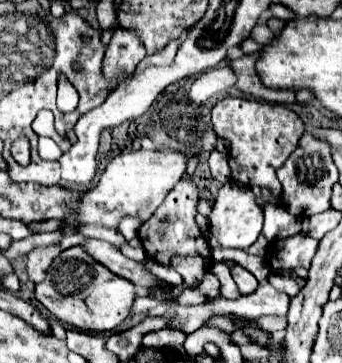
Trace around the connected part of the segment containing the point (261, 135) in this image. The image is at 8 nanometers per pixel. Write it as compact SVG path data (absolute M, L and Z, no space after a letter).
M225 97L221 99L213 111L211 111L211 123L215 127L215 133L219 137L225 137L231 147L229 147L229 167L231 167L231 179L237 183L243 183L247 187L265 187L273 193L275 199L279 199L281 195L281 185L279 179L275 175L275 171L285 163L285 159L297 149L299 137L303 135L303 121L299 119L299 115L287 107L281 105L271 105L271 103L263 103L263 101L255 101L255 99L239 99L239 97Z

